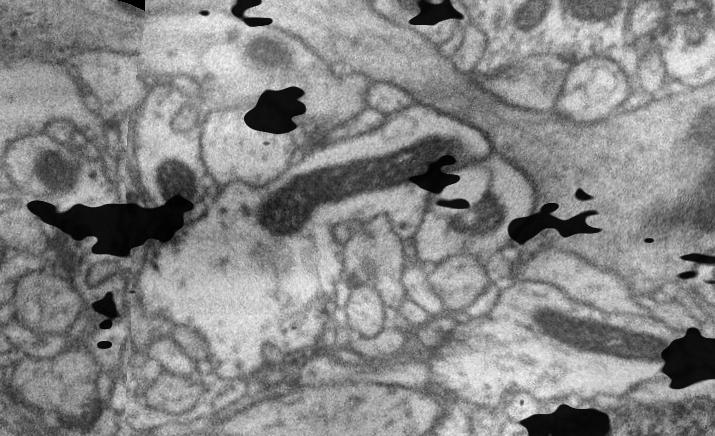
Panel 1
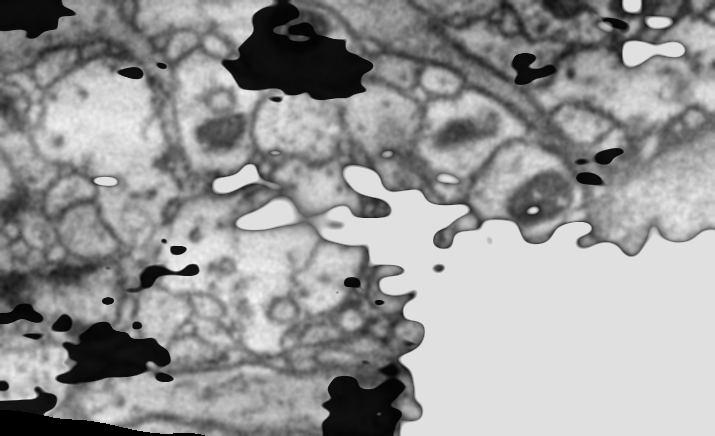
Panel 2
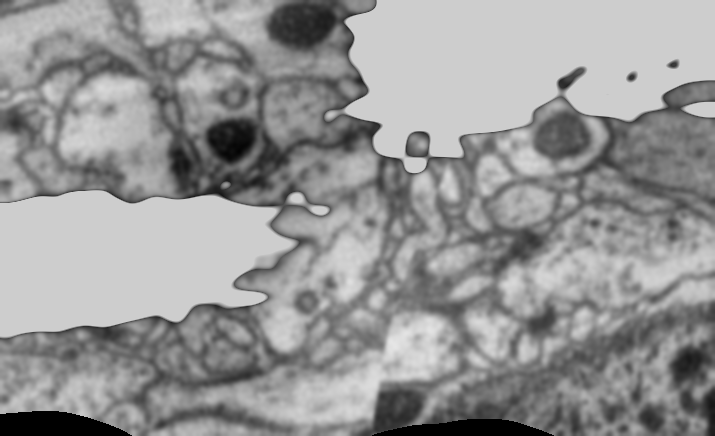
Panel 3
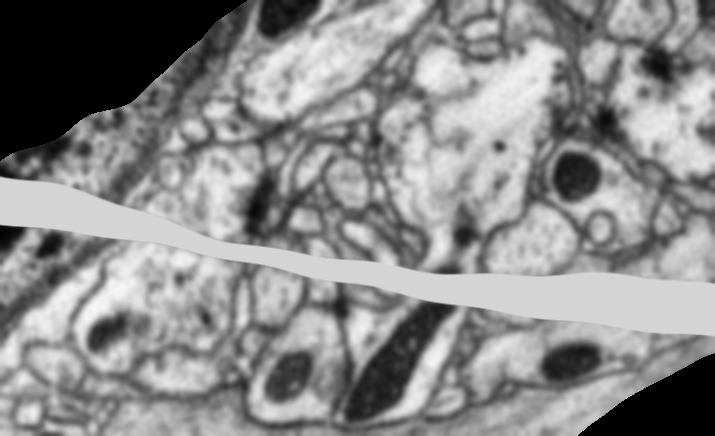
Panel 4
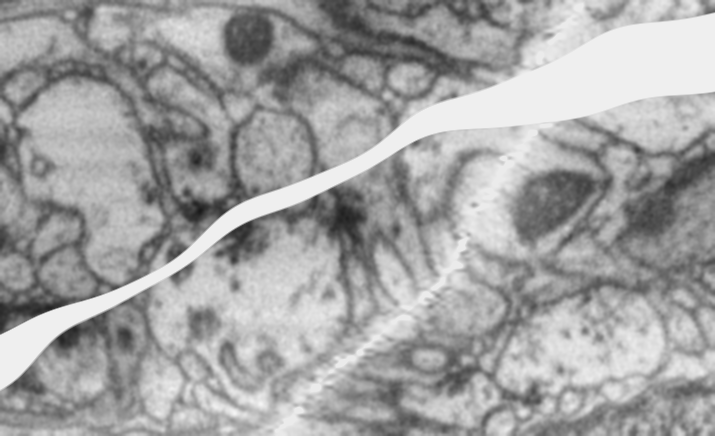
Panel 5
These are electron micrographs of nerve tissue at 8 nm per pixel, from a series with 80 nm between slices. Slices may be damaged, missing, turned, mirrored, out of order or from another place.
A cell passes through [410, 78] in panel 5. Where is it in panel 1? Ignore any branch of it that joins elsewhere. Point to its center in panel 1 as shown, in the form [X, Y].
[384, 96]

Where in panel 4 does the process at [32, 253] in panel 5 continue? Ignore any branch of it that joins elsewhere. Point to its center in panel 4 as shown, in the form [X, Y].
[686, 19]

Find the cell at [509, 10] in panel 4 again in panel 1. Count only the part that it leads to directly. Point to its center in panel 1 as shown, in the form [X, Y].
[143, 330]

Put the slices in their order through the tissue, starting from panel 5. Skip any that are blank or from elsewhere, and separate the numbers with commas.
5, 2, 3, 4, 1

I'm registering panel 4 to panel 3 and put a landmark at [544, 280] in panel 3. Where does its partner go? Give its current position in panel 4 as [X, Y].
[221, 192]

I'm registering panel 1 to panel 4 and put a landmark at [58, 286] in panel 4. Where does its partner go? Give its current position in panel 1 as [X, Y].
[674, 400]

